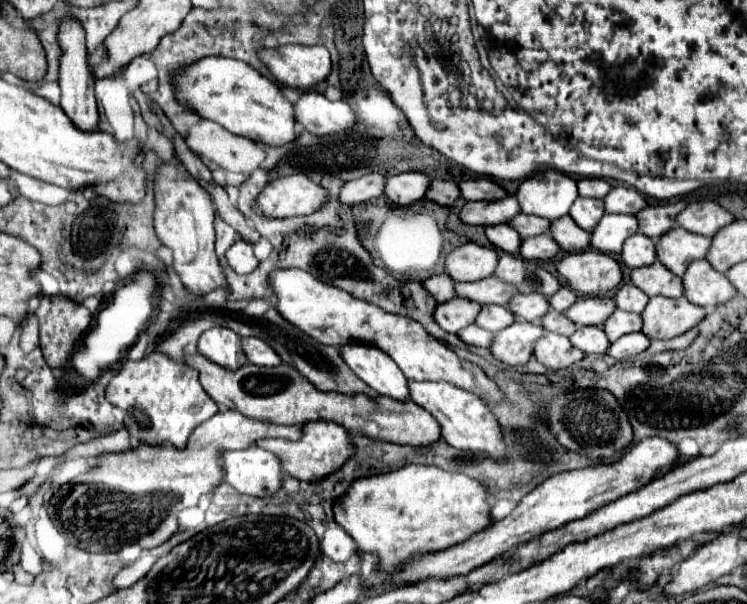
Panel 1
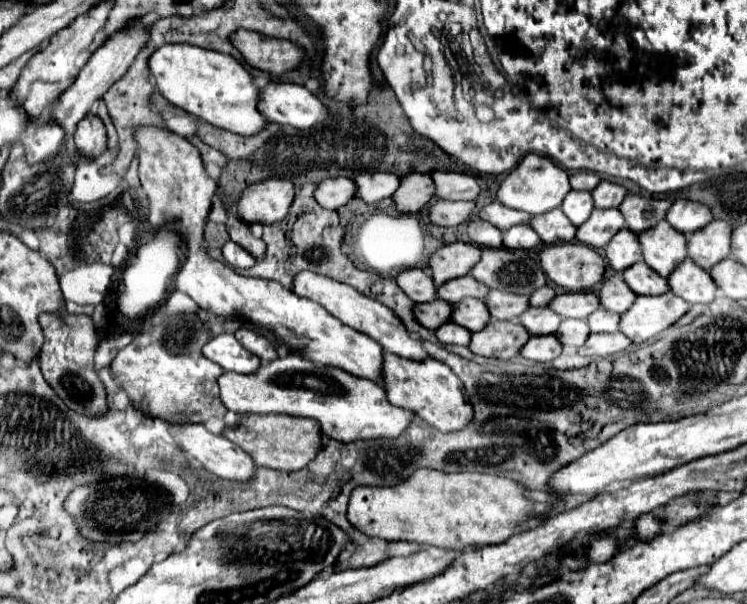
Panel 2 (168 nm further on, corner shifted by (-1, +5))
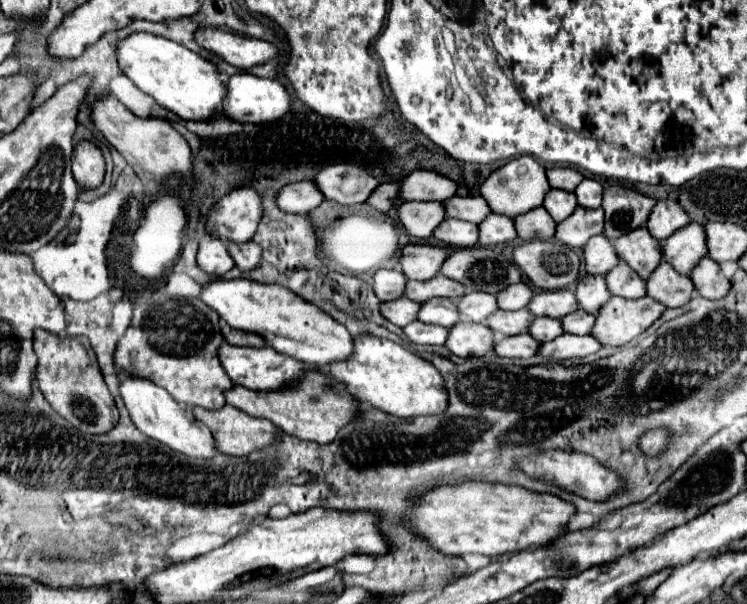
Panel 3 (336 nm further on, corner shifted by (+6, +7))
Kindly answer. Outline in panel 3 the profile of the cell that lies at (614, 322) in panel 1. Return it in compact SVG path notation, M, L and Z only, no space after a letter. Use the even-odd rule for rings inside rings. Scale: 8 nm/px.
M576 310L576 312L568 314L568 316L564 316L562 330L568 332L568 334L590 334L590 328L592 328L594 320L596 320L594 314Z

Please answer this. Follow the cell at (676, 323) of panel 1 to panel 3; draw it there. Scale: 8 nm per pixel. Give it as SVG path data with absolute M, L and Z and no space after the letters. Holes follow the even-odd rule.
M612 296L604 308L596 312L596 322L592 326L592 336L602 346L624 346L642 334L666 308L656 304L650 296L640 300L624 300Z

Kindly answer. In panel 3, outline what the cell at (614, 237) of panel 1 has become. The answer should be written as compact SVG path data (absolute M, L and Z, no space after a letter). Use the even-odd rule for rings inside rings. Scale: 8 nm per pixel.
M578 206L564 222L556 226L556 240L562 244L568 244L570 248L584 248L584 244L596 236L602 234L604 224L604 212L602 208L582 208Z

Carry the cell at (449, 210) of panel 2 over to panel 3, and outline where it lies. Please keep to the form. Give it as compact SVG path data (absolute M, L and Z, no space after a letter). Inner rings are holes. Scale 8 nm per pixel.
M402 202L398 220L414 238L430 238L436 226L444 220L444 204L436 202Z

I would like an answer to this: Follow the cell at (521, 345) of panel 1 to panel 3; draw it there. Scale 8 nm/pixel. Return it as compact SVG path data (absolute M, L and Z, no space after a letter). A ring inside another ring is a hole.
M460 320L452 326L452 332L448 330L448 340L446 340L446 348L464 358L464 356L484 356L488 352L492 352L492 344L494 344L492 330L484 324L468 324L466 320Z

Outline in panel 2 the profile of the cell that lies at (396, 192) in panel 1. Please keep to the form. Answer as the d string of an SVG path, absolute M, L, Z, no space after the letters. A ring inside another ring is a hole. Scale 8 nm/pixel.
M393 172L361 174L355 178L355 186L357 186L355 196L373 204L373 202L379 202L383 198L393 196L395 190L399 188L399 184L401 184L401 178Z

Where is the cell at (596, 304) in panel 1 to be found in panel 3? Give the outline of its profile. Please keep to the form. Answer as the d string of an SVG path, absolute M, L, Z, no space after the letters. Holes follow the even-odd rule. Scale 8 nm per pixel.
M570 290L558 292L538 292L528 302L528 310L534 316L548 316L548 318L564 318L566 314L576 310L576 296Z

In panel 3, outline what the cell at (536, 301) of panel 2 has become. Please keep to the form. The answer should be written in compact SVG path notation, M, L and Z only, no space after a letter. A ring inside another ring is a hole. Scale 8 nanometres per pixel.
M524 282L508 284L508 288L502 288L496 294L496 302L500 310L522 310L530 298L532 298L532 290Z

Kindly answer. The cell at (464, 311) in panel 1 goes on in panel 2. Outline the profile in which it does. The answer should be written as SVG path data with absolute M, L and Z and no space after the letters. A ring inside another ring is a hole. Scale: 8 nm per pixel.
M437 298L435 302L427 302L427 304L417 304L415 306L415 316L417 320L429 328L429 330L437 330L441 324L451 322L451 314L453 314L453 304Z

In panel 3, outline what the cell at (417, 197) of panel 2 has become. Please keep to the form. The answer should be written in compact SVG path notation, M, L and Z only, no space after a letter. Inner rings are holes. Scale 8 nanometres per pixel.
M386 182L386 184L380 184L370 196L368 196L368 204L372 208L376 208L378 212L388 212L390 206L392 206L392 200L398 196L398 184L394 182Z

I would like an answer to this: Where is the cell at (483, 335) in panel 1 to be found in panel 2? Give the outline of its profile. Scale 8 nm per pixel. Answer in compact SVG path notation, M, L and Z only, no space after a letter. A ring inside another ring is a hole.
M455 322L443 324L439 330L435 330L435 334L443 344L463 344L463 346L467 346L471 342L471 332L465 326L459 326Z

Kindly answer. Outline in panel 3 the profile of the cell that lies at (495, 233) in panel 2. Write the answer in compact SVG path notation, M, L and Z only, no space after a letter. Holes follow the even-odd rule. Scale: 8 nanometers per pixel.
M446 218L440 222L440 226L434 230L434 240L438 240L444 246L450 248L470 248L478 244L478 226L472 222Z

